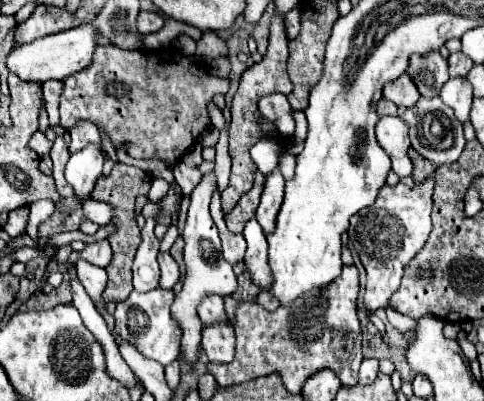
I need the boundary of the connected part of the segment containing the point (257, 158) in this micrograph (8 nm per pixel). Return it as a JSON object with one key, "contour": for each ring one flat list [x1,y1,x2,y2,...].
{"contour":[[264,138,254,148,250,148,252,162,258,166,258,170,264,170,264,174,272,172,272,166,276,166,280,152,282,152,282,146,272,138]]}

